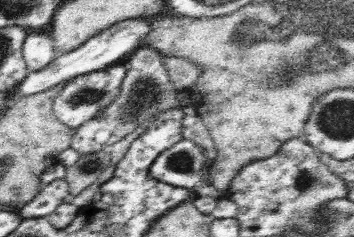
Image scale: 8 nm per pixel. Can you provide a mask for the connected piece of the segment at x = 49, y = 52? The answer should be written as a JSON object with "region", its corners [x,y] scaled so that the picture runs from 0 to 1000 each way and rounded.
{"region":[[[79,131],[65,186],[65,236],[82,300],[119,291],[155,245],[155,186],[133,131]]]}

